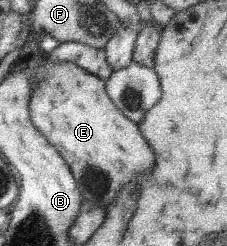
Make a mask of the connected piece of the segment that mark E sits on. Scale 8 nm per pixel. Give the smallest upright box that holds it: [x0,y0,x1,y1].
[31,62,155,208]

